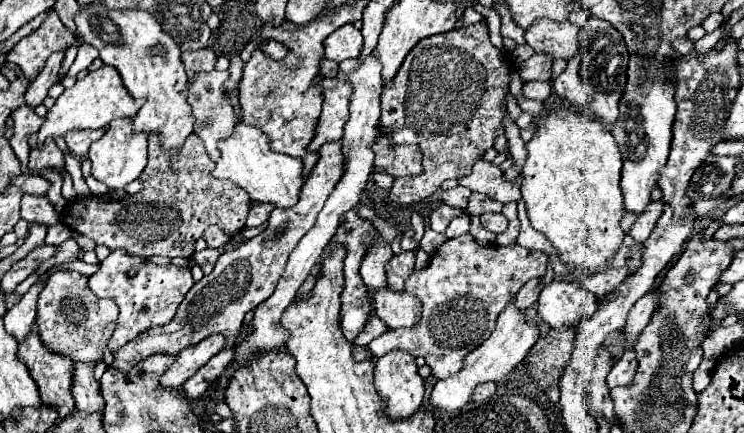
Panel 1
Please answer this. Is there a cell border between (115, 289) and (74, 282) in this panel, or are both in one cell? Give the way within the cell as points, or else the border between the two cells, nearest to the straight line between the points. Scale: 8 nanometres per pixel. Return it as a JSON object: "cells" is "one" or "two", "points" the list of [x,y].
{"cells":"two","points":[[89,278],[89,286],[92,293],[96,297],[113,299],[119,309],[116,326],[113,328],[112,336],[108,339],[107,347]]}

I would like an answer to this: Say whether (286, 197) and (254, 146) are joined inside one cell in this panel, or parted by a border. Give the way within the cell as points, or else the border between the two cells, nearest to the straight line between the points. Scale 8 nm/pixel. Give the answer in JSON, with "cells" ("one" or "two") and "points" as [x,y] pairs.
{"cells":"one","points":[[264,172]]}

